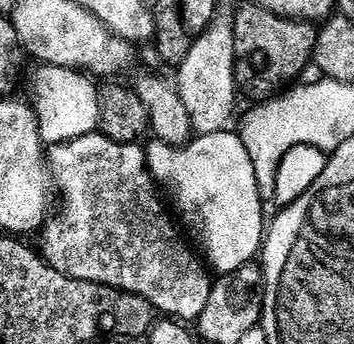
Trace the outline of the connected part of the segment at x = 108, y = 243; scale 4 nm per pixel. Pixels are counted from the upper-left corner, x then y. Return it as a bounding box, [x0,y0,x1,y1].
[40,133,212,321]

